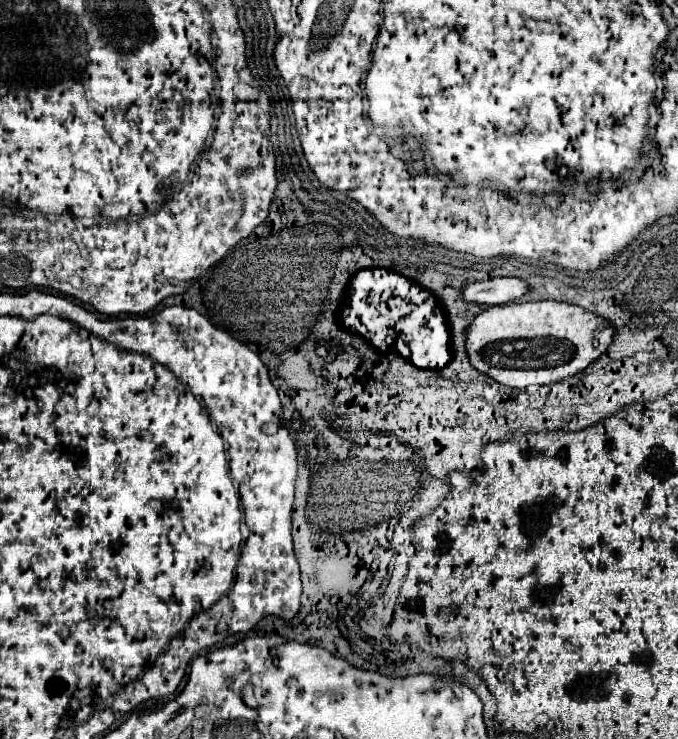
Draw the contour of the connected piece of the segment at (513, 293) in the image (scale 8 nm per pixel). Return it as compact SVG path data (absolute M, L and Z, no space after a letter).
M495 277L489 281L469 283L463 289L465 301L477 301L485 305L505 305L519 301L521 297L529 295L531 287L517 277Z

